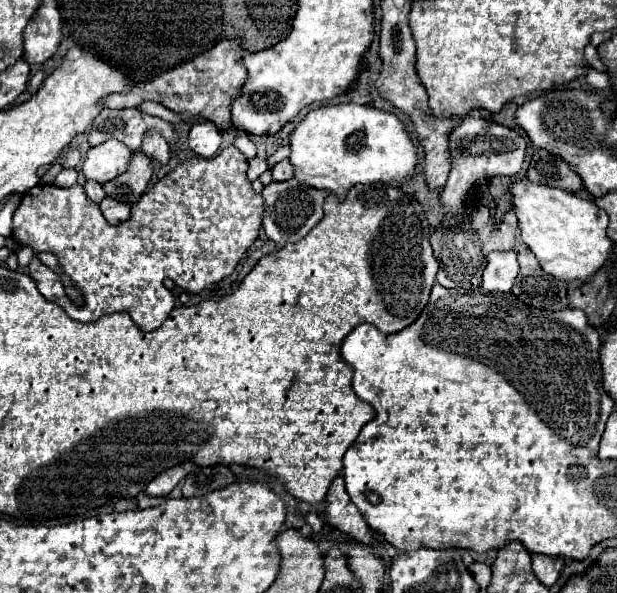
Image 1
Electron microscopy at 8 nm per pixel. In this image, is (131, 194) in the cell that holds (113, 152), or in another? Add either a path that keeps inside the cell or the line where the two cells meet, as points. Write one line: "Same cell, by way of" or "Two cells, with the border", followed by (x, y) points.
Two cells, with the border (102, 185), (126, 172), (132, 157), (138, 151)

